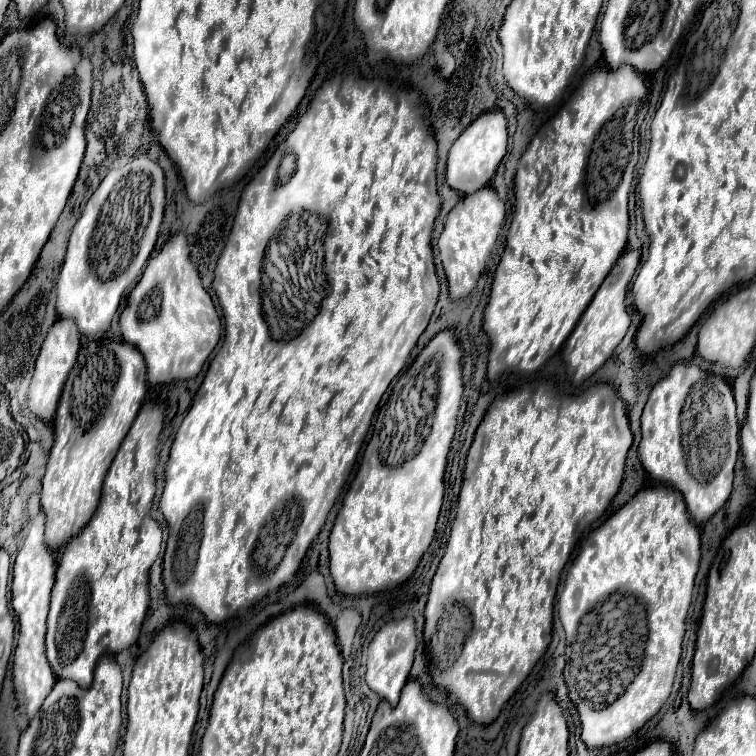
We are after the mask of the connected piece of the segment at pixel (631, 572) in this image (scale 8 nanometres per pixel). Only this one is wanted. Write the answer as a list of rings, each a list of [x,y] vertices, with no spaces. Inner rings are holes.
[[[654,485],[654,487],[646,487],[642,491],[638,491],[622,509],[618,509],[606,523],[602,523],[598,529],[594,529],[582,543],[580,549],[566,573],[566,581],[564,581],[564,591],[558,597],[558,615],[560,615],[560,623],[566,631],[566,657],[570,657],[568,665],[564,667],[564,681],[568,685],[568,695],[572,699],[572,703],[576,703],[580,721],[582,721],[582,741],[590,747],[606,747],[606,745],[614,745],[620,743],[624,739],[628,739],[634,731],[638,731],[646,721],[650,721],[666,703],[670,691],[672,691],[672,683],[674,683],[674,675],[676,675],[676,667],[680,661],[680,653],[682,653],[682,639],[684,639],[684,621],[686,621],[686,613],[692,601],[692,589],[694,589],[694,577],[698,573],[698,563],[701,556],[701,535],[698,533],[698,527],[690,521],[682,493],[676,491],[670,485]],[[594,695],[602,695],[604,701],[598,703]]]

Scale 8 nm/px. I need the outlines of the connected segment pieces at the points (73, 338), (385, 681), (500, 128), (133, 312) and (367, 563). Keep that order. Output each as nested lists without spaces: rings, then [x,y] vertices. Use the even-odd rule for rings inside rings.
[[[62,317],[56,319],[56,323],[48,329],[48,335],[40,347],[34,375],[32,375],[32,383],[28,389],[28,411],[34,417],[42,419],[44,423],[50,423],[54,419],[64,381],[66,381],[70,369],[74,367],[74,359],[78,355],[78,349],[80,349],[80,333],[78,333],[74,319],[62,319]]]
[[[404,617],[396,621],[388,621],[372,639],[368,647],[368,665],[366,665],[366,683],[368,687],[382,699],[386,699],[392,707],[396,707],[400,699],[400,691],[408,681],[412,661],[416,653],[416,633],[414,633],[414,619]]]
[[[486,111],[482,113],[452,145],[448,153],[448,169],[446,169],[446,183],[460,191],[462,195],[470,195],[494,177],[498,163],[506,155],[508,149],[508,121],[502,111]]]
[[[184,233],[172,235],[156,257],[152,257],[126,299],[120,315],[124,341],[132,343],[146,359],[148,383],[170,383],[192,379],[200,373],[208,355],[220,341],[220,317],[210,295],[204,291],[198,271],[190,261],[190,249]]]
[[[450,329],[440,331],[430,343],[438,345],[442,363],[438,367],[438,403],[434,423],[422,451],[400,467],[394,467],[394,471],[382,471],[378,487],[358,487],[358,479],[354,479],[332,527],[330,575],[336,589],[344,595],[378,593],[404,583],[414,573],[434,539],[436,519],[444,497],[446,457],[462,401],[462,353]]]

